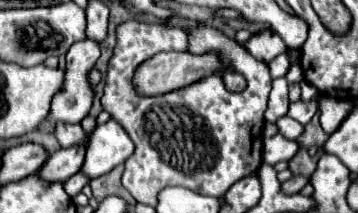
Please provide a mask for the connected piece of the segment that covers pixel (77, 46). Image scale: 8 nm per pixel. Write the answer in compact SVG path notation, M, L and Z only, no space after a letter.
M84 39L84 41L76 41L68 53L66 53L66 83L62 87L62 91L58 91L52 99L52 113L48 117L46 123L42 123L38 129L40 131L52 131L56 121L66 121L66 123L80 123L90 107L92 107L92 97L94 97L94 89L88 85L88 71L94 67L94 63L100 57L100 49L98 43L92 39Z

